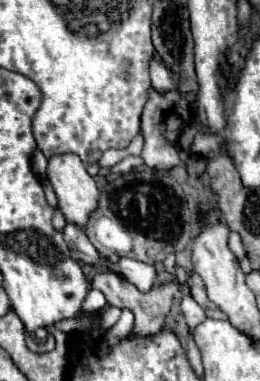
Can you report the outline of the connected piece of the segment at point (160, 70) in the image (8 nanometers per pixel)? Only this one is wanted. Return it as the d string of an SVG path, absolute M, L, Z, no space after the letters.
M154 57L150 63L150 75L152 75L152 87L158 93L168 93L172 91L172 77L170 71Z

